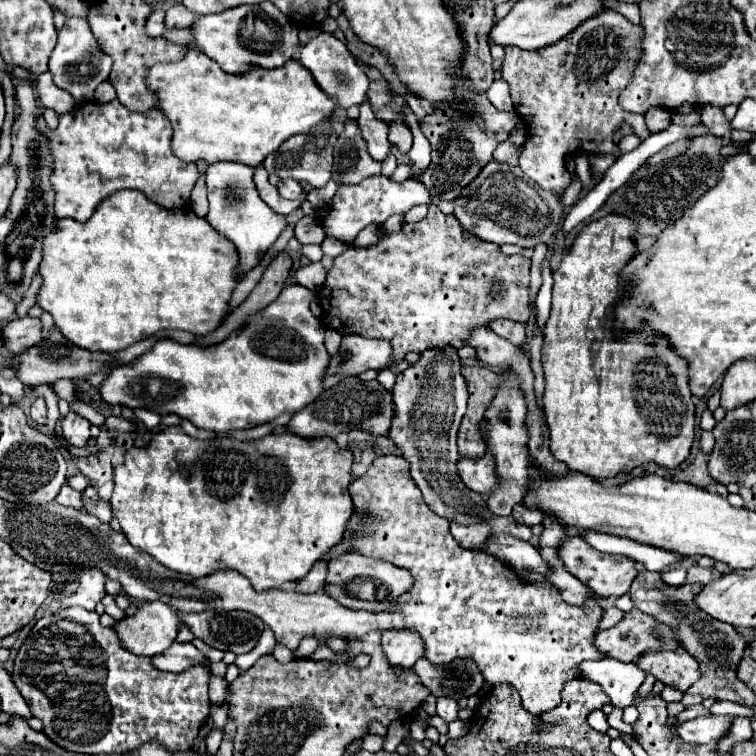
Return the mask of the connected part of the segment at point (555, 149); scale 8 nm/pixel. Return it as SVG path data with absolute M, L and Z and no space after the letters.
M611 9L601 11L603 15L597 15L583 23L583 27L577 27L575 33L569 33L569 37L561 39L561 43L555 43L555 47L537 49L537 51L523 51L519 47L505 47L505 61L501 69L501 77L509 83L511 99L515 105L515 111L521 115L521 119L527 125L527 141L523 145L521 153L521 171L533 179L539 187L563 193L571 181L571 173L563 173L563 157L567 153L609 153L613 157L619 157L619 147L613 141L613 133L627 123L633 127L633 133L639 139L647 139L649 131L645 127L645 119L641 115L633 115L629 111L623 111L617 103L619 93L629 83L633 67L637 65L637 59L641 55L641 25L631 25L625 17L621 17L617 11L613 15Z

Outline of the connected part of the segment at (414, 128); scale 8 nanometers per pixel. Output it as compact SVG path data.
M409 107L407 109L407 119L409 119L409 129L413 133L413 147L409 151L409 167L411 167L411 175L409 177L417 177L419 173L423 173L429 163L431 163L431 145L427 141L427 137L421 133L421 127L417 123L417 117L411 113Z

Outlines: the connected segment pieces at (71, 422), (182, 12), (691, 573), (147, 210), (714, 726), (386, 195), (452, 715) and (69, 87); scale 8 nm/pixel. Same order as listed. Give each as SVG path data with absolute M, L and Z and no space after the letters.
M69 411L69 415L63 419L63 437L75 447L87 445L87 441L91 439L89 429L91 429L91 423L73 411Z
M177 5L177 7L171 7L167 11L165 25L167 25L167 29L173 29L173 27L193 27L195 17L197 15L193 15L185 5Z
M695 565L695 567L691 567L689 571L687 571L687 579L685 579L685 583L709 583L713 579L713 573L709 571L709 569L705 569L705 567L699 567L699 565Z
M117 191L117 193L109 195L95 209L95 213L89 221L77 223L75 219L57 219L55 231L43 237L43 259L39 263L39 275L41 275L43 283L41 283L41 289L37 293L37 305L43 311L49 311L53 315L57 329L73 345L85 347L89 351L115 353L119 349L127 349L135 341L151 337L163 329L183 329L183 331L191 331L195 335L207 335L207 333L215 331L221 325L221 319L227 311L229 297L231 297L231 293L239 281L235 267L237 267L237 251L233 251L233 245L227 239L221 239L221 235L217 235L217 231L213 231L213 227L209 227L209 223L205 219L197 217L189 207L169 211L169 209L157 207L153 201L149 201L145 195L141 195L141 191Z
M669 715L667 727L677 727L679 737L689 743L707 743L707 741L719 741L723 735L727 735L731 721L733 717L709 715L709 717L697 717L677 725L677 717Z
M373 175L369 179L363 179L359 185L339 187L331 201L327 217L321 223L323 223L323 229L327 235L331 235L339 241L353 241L363 227L367 227L367 225L379 227L391 215L407 213L411 207L421 205L421 203L431 203L431 197L419 179L405 179L403 183L395 183L383 175Z
M437 699L437 715L441 719L445 719L447 723L449 721L455 721L457 719L457 713L459 713L459 707L457 707L457 701L453 699Z
M67 17L65 25L57 33L57 45L49 57L49 73L53 75L53 83L59 89L71 93L75 101L91 101L95 87L109 79L111 65L111 57L99 49L99 43L91 33L89 23L79 17Z

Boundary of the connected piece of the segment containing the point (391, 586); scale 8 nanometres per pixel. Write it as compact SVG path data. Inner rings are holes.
M343 553L329 561L327 583L329 587L325 587L325 593L331 595L341 605L349 609L363 609L377 613L377 611L397 611L397 599L403 593L411 591L413 577L407 569L395 567L389 561L363 557L359 553Z

